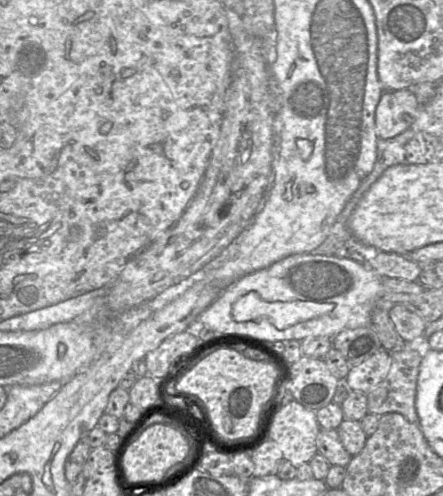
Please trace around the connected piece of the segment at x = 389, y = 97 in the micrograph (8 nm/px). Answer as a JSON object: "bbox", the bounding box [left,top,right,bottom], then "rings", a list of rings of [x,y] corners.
{"bbox":[375,89,422,139],"rings":[[[409,89],[386,90],[375,113],[375,127],[379,139],[394,138],[411,129],[422,107]]]}

